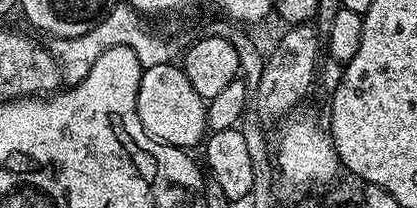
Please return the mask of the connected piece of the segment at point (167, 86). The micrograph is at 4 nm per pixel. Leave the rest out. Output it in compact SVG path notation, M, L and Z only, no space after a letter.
M172 62L142 69L137 93L137 111L143 128L157 142L182 148L200 147L207 134L206 99L191 88L184 69Z

